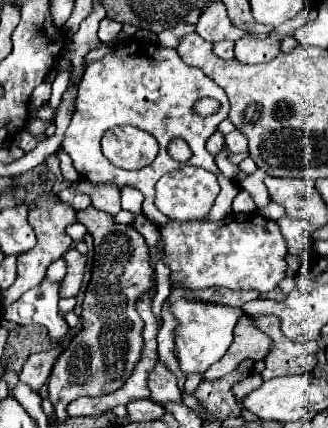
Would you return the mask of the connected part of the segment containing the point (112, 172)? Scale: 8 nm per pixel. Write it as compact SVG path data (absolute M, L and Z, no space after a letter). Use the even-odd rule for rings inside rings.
M131 39L129 45L121 47L117 53L107 55L107 57L91 63L85 69L75 105L77 105L77 109L73 113L73 119L65 131L61 145L63 145L63 151L73 159L73 167L87 181L91 181L91 183L113 181L117 187L123 187L123 185L137 187L145 195L143 215L153 225L163 227L169 223L169 217L163 215L155 207L155 185L165 173L171 173L173 169L181 167L181 163L167 153L167 145L173 139L183 139L193 151L193 156L188 160L188 164L209 169L217 176L219 185L221 185L221 193L219 193L215 205L211 207L211 215L207 215L205 219L219 221L231 213L231 203L237 197L239 187L237 187L237 183L233 183L231 179L225 179L225 175L221 175L219 167L215 165L213 155L209 155L205 151L205 141L215 133L215 127L229 113L229 99L227 99L225 91L217 83L213 83L213 79L207 77L207 81L205 81L205 73L199 67L185 65L175 49L163 49L163 47L157 47L143 39ZM203 97L211 97L211 99L219 101L219 109L209 117L203 117L193 111L195 103ZM115 125L133 125L147 133L157 135L159 153L157 153L153 165L147 165L137 171L125 171L125 169L119 169L113 163L109 163L109 159L105 159L105 155L101 153L101 137L109 127L115 127Z

